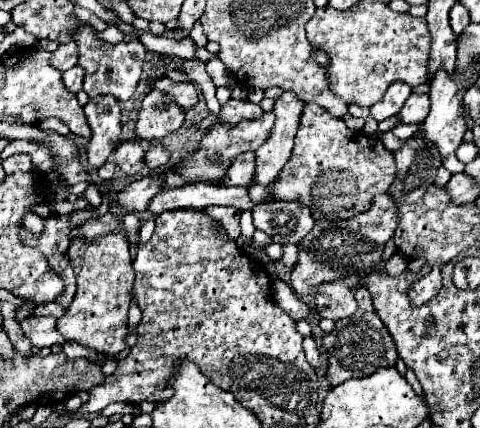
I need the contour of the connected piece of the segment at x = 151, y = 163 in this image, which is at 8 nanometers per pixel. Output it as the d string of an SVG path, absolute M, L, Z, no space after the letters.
M162 144L150 146L146 156L144 156L144 164L148 170L160 170L168 164L168 160L170 160L170 152Z

